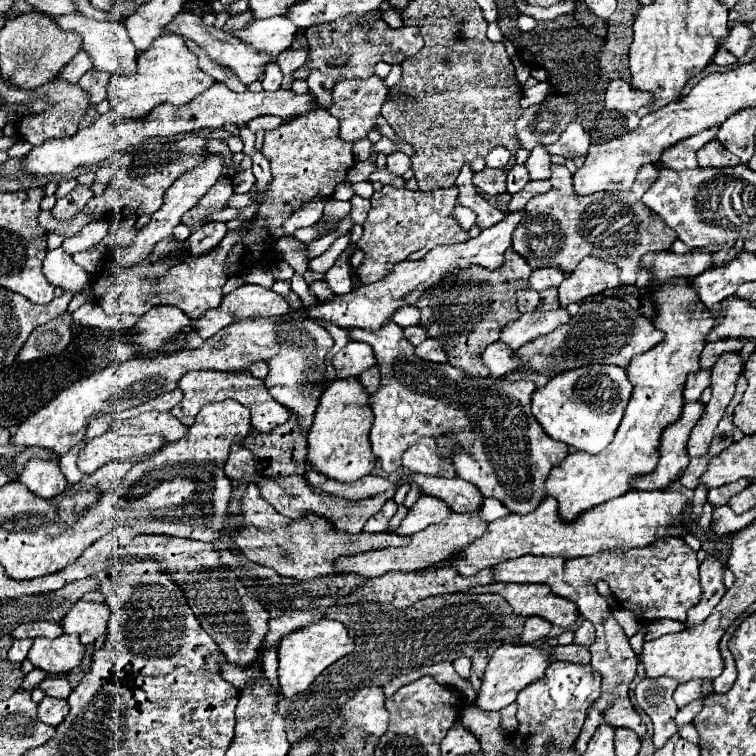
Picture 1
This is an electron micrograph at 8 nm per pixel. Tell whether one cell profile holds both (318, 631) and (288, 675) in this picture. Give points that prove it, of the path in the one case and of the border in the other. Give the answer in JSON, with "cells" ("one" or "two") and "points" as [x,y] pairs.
{"cells":"one","points":[[296,649]]}

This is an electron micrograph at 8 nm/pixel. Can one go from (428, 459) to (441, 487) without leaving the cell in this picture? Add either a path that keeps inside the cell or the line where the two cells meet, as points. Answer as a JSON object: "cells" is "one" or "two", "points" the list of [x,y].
{"cells":"two","points":[[413,473],[426,474],[427,476],[445,478],[454,478],[455,476],[457,476]]}

